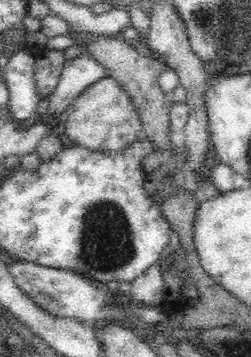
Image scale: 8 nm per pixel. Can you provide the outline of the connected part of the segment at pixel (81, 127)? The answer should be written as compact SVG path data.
M103 76L86 87L69 107L63 131L64 144L79 146L95 153L119 153L139 139L143 120L129 92L111 76Z

